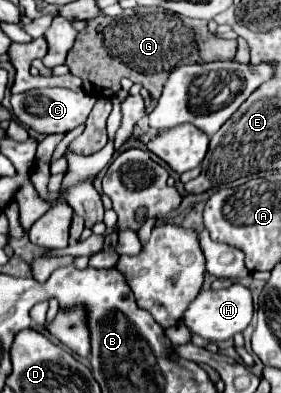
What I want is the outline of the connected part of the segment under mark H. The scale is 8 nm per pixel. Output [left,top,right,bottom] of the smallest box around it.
[183,284,253,342]

